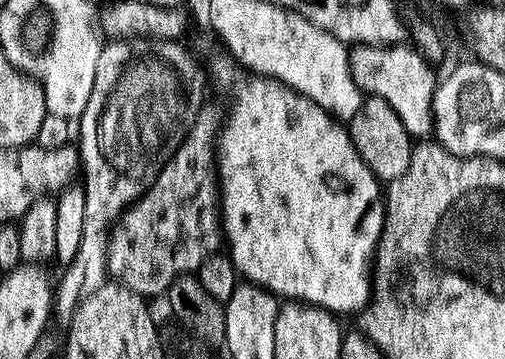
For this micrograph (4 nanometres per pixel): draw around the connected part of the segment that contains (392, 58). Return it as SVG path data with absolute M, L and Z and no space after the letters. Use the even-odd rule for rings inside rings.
M357 44L348 53L348 65L361 93L390 102L398 118L402 118L409 136L428 138L434 132L432 99L436 96L438 76L432 73L433 65L425 60L415 47L404 47Z

